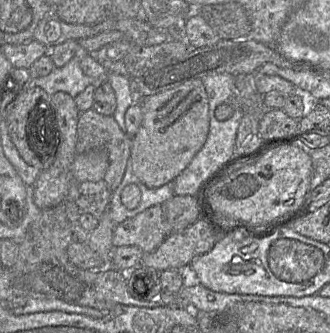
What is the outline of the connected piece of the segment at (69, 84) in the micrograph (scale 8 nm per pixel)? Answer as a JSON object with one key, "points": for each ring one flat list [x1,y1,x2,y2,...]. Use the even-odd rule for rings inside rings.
{"points":[[80,48,80,51,66,65,60,68,55,67,47,76,34,79,33,86,42,88,50,96,62,91,68,93,72,98,85,90,88,85,93,84,98,87,104,81,98,81,85,75,80,68,80,61,85,55,90,55,98,60,98,50,86,52,81,51]]}

